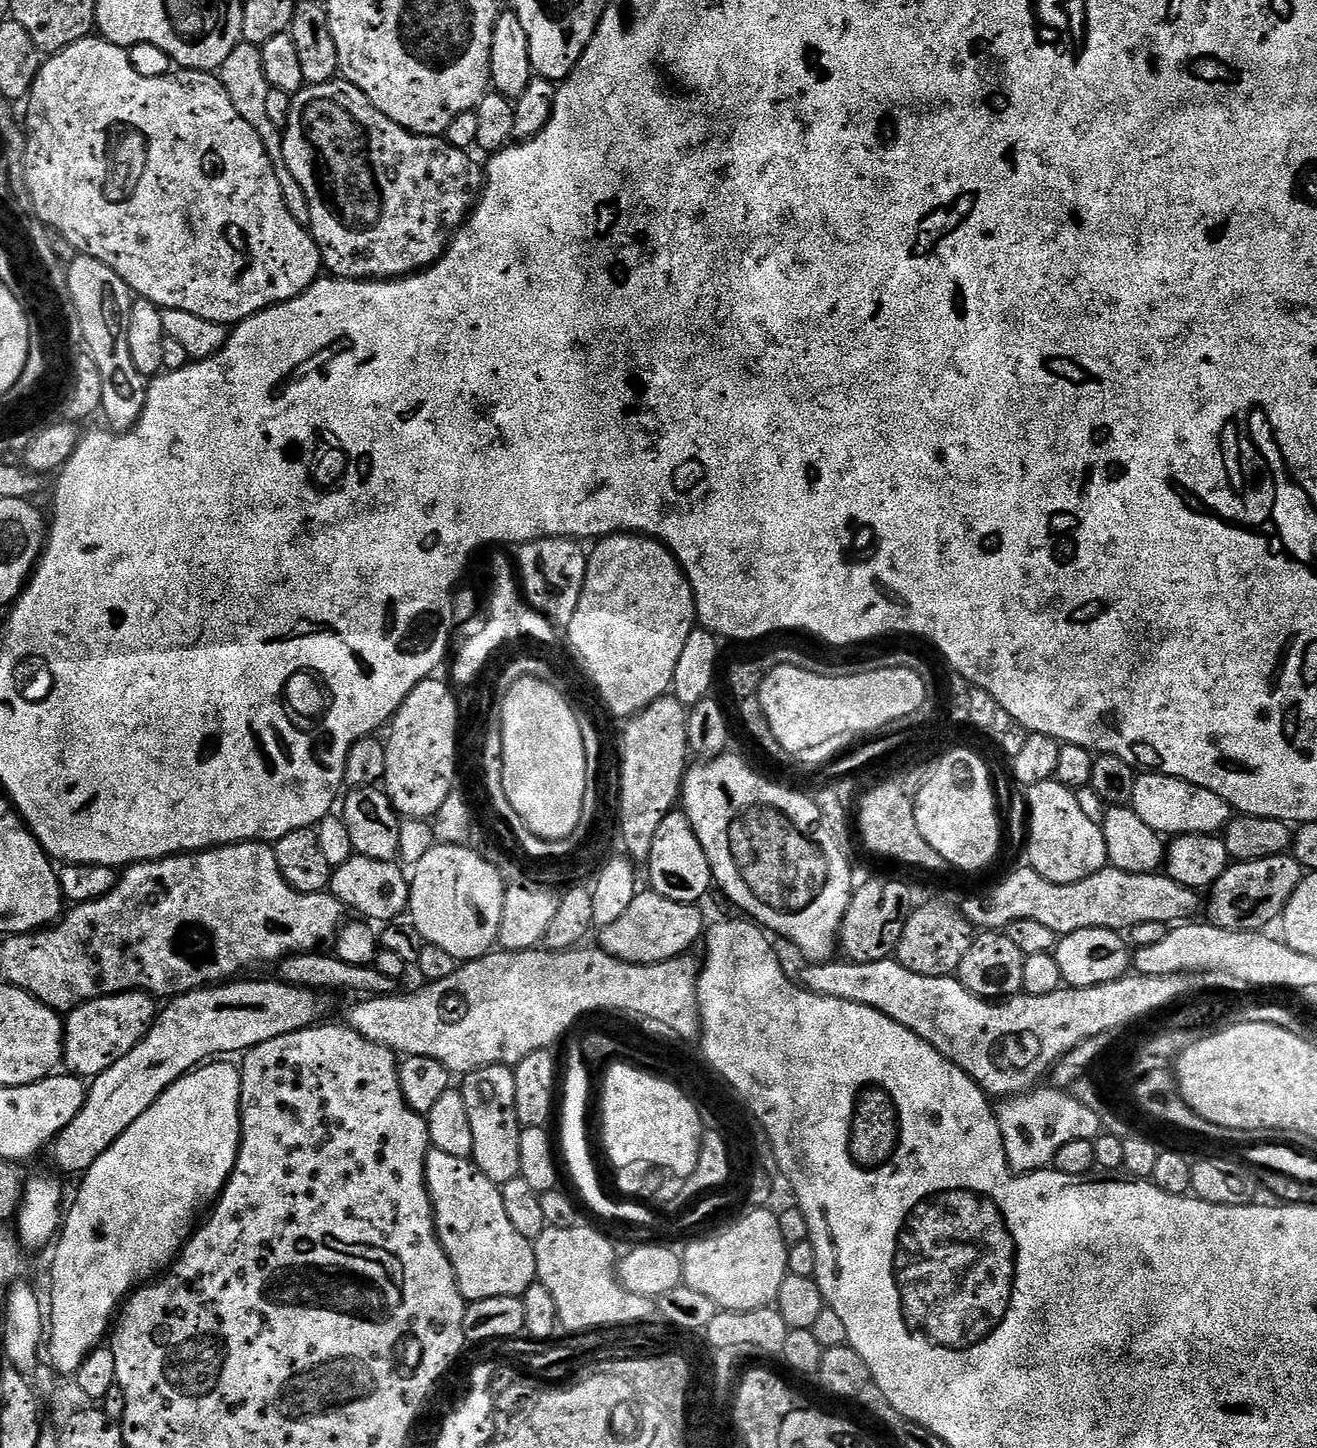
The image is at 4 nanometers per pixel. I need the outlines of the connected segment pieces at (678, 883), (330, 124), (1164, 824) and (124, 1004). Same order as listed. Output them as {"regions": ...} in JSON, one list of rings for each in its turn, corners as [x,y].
{"regions":[[[[673,810],[669,812],[666,818],[662,818],[662,826],[658,826],[658,834],[654,836],[654,846],[646,864],[646,867],[648,867],[648,880],[652,883],[649,884],[651,891],[658,893],[662,898],[670,898],[670,902],[699,905],[701,903],[700,899],[708,891],[713,891],[714,879],[710,858],[706,854],[706,850],[702,848],[702,842],[698,840],[698,834],[692,828],[692,823],[683,811]]],[[[337,78],[326,82],[325,84],[309,84],[303,88],[301,92],[297,92],[292,97],[292,105],[290,106],[290,114],[288,115],[288,125],[283,128],[284,133],[284,153],[286,154],[286,166],[290,166],[290,174],[294,174],[294,178],[298,182],[298,186],[302,186],[302,192],[306,194],[306,202],[310,206],[310,231],[312,239],[316,241],[316,244],[320,247],[320,259],[323,267],[328,268],[333,277],[338,280],[395,280],[397,278],[403,278],[405,276],[411,276],[417,272],[424,271],[425,268],[432,267],[441,256],[448,250],[449,244],[452,242],[453,236],[464,227],[464,221],[468,219],[473,208],[476,207],[486,183],[486,172],[476,160],[471,160],[469,153],[463,148],[455,148],[448,144],[447,139],[438,136],[419,136],[414,134],[410,130],[406,130],[402,126],[398,126],[398,122],[394,122],[390,118],[386,118],[386,114],[382,114],[382,110],[378,110],[374,106],[374,102],[370,102],[370,98],[366,98],[366,94],[362,94],[362,90],[358,90],[358,86],[354,86],[351,82],[343,78]]],[[[1151,770],[1137,775],[1134,782],[1134,798],[1130,805],[1150,826],[1150,830],[1159,832],[1161,837],[1178,836],[1215,836],[1223,833],[1232,820],[1234,810],[1214,790],[1206,790],[1202,786],[1194,786],[1182,778],[1163,776]]],[[[119,992],[113,996],[100,996],[97,1000],[88,1000],[82,1006],[78,1006],[73,1012],[67,1013],[64,1020],[64,1058],[63,1067],[73,1076],[81,1078],[95,1078],[102,1074],[118,1058],[130,1054],[138,1042],[152,1029],[152,1025],[158,1015],[158,1004],[149,993],[146,992]]]]}

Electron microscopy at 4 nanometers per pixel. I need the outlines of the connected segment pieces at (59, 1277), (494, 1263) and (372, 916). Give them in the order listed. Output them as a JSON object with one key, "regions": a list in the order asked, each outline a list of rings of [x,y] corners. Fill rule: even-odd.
{"regions":[[[[224,1062],[205,1063],[189,1072],[178,1082],[171,1084],[154,1102],[154,1106],[150,1106],[150,1110],[146,1110],[146,1114],[142,1114],[142,1118],[138,1118],[138,1122],[134,1122],[130,1130],[123,1132],[114,1142],[114,1146],[110,1146],[110,1150],[106,1150],[106,1154],[102,1154],[102,1158],[98,1158],[98,1162],[94,1162],[94,1166],[90,1166],[88,1171],[83,1173],[81,1180],[84,1181],[81,1182],[80,1189],[76,1192],[76,1201],[73,1204],[71,1201],[63,1217],[58,1239],[54,1244],[56,1257],[52,1260],[52,1316],[50,1312],[50,1327],[46,1332],[46,1356],[48,1352],[47,1363],[57,1377],[75,1377],[77,1370],[82,1366],[82,1362],[86,1362],[88,1355],[105,1343],[113,1327],[114,1317],[121,1305],[125,1303],[129,1293],[172,1267],[176,1257],[183,1252],[198,1221],[220,1199],[221,1192],[228,1184],[228,1179],[232,1177],[232,1172],[236,1169],[236,1159],[240,1153],[240,1069],[235,1063],[233,1065],[220,1063]]],[[[435,1150],[429,1151],[426,1171],[436,1234],[450,1258],[465,1301],[523,1297],[525,1290],[537,1283],[533,1241],[514,1230],[502,1203],[500,1185],[490,1182],[471,1159],[454,1158],[454,1154]]],[[[353,854],[342,866],[335,868],[330,885],[331,895],[335,896],[345,909],[357,912],[357,917],[368,922],[396,922],[400,915],[408,912],[408,899],[412,893],[409,877],[405,869],[391,860],[375,860]]]]}

